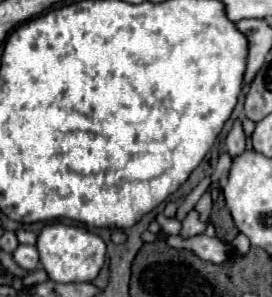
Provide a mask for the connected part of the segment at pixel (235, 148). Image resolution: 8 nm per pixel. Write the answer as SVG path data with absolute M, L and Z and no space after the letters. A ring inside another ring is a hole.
M234 121L234 127L232 131L228 133L226 137L226 149L228 149L228 155L234 159L238 155L244 153L244 143L246 143L246 137L244 137L244 131L242 131L242 125L240 121Z

